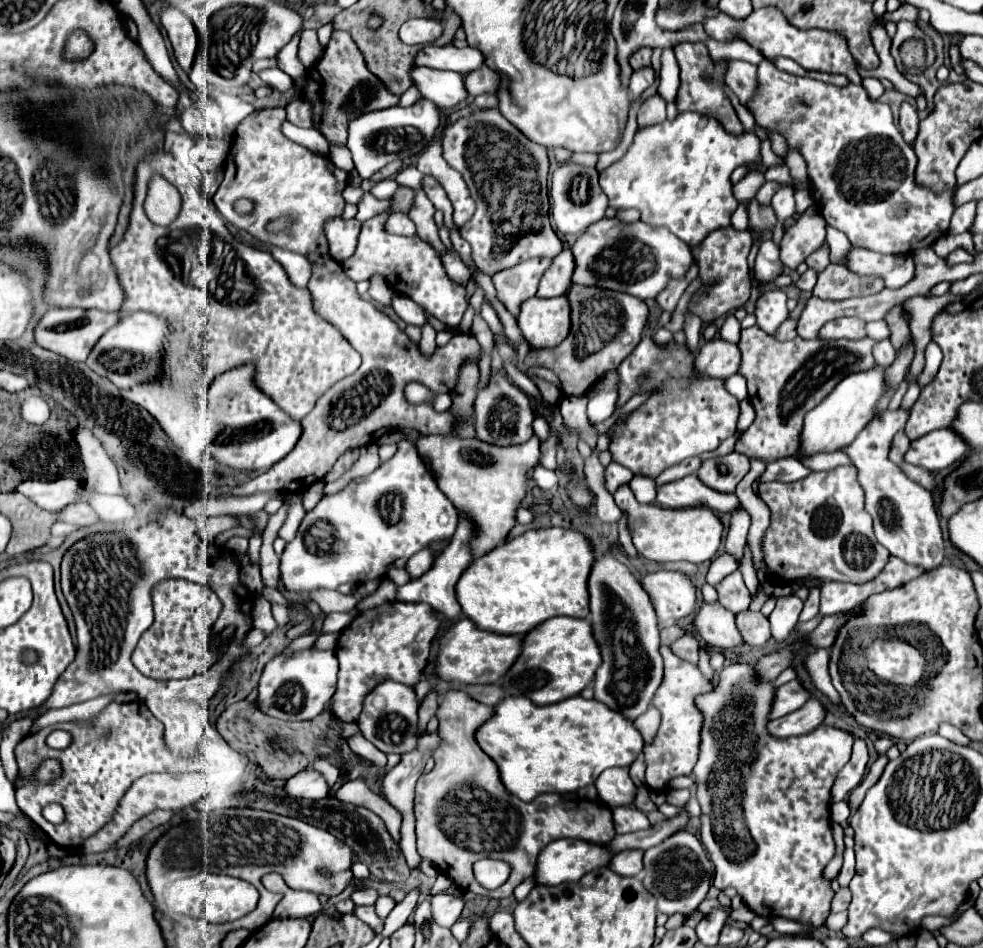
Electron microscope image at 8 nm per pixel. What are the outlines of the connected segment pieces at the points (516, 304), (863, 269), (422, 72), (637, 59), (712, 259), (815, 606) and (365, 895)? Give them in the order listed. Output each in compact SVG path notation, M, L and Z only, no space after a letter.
M542 258L526 260L512 268L500 270L492 276L492 282L496 286L496 296L514 316L514 320L520 314L520 304L536 294L538 280L542 272L550 266L550 262L552 260L542 260Z
M852 248L846 266L856 274L876 274L884 278L886 288L902 288L914 278L914 260L910 254L878 254L862 248Z
M416 66L414 68L414 84L422 92L424 98L432 100L440 110L448 110L468 100L468 90L464 84L464 76L458 72L434 70Z
M640 48L638 52L634 52L632 56L630 56L630 66L634 68L634 70L638 70L638 68L642 68L642 66L650 66L650 56L652 56L652 48Z
M732 226L730 228L720 228L718 232L712 232L710 238L706 238L706 244L702 248L694 248L694 260L700 266L700 278L702 278L702 288L710 284L710 280L718 280L718 288L706 296L706 304L698 304L698 316L704 320L704 324L714 324L720 316L724 316L730 310L740 308L748 300L750 284L748 284L748 252L750 252L752 236L750 232L738 232Z
M812 586L812 588L810 588L810 598L804 602L804 610L802 610L798 622L800 622L800 624L802 624L802 622L808 622L808 620L812 620L818 612L820 612L820 588L818 588L818 586Z
M358 890L358 894L352 894L350 898L354 900L356 906L370 906L376 902L378 894L376 894L376 890Z

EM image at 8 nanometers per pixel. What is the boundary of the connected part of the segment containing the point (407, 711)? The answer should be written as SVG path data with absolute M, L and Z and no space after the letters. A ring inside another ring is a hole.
M388 680L384 684L378 684L370 692L370 696L364 700L364 708L362 708L360 716L358 716L358 728L384 754L392 754L392 752L406 754L406 752L416 748L416 710L418 710L418 702L416 702L414 688ZM374 694L384 698L384 708L374 708L374 706L366 704L366 702L370 702L370 698Z

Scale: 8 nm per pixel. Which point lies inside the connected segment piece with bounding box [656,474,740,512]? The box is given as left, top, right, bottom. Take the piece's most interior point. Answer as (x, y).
(687, 492)

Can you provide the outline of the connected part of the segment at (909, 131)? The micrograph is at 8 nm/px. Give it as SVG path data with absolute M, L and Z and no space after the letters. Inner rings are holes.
M902 102L900 106L900 130L902 130L902 136L906 138L906 142L914 142L914 136L918 134L918 112L916 108L910 104L910 102Z

